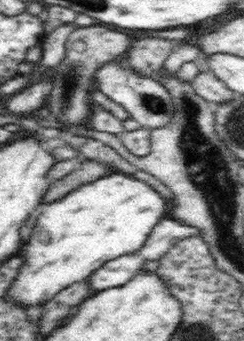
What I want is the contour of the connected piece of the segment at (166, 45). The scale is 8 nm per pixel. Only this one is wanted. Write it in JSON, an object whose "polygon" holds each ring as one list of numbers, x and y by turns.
{"polygon":[[162,37,135,38,127,55,127,64,132,66,139,74,153,77,165,60,177,48,177,40]]}

